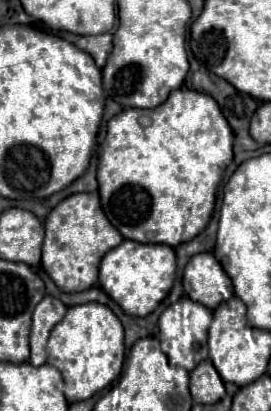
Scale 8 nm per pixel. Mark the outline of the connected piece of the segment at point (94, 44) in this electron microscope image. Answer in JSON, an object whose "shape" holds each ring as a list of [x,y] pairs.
{"shape":[[[102,33],[102,35],[94,35],[94,37],[80,37],[76,41],[76,47],[80,47],[82,51],[90,53],[96,61],[96,65],[102,69],[110,51],[112,51],[112,35],[110,33]]]}

